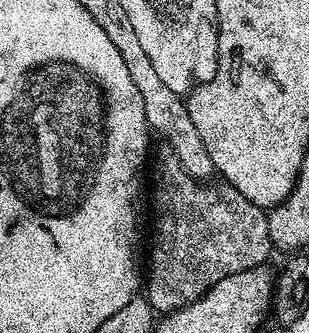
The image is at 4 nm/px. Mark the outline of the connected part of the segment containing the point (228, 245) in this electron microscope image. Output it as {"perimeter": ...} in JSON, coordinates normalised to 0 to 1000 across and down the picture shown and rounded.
{"perimeter":[[[550,471],[518,489],[502,556],[508,664],[489,736],[489,790],[469,814],[469,895],[498,937],[531,946],[650,895],[715,835],[816,808],[822,793],[854,793],[887,751],[874,706],[867,637],[812,610],[757,565],[728,556],[709,568],[670,562],[615,529],[579,480]]]}

